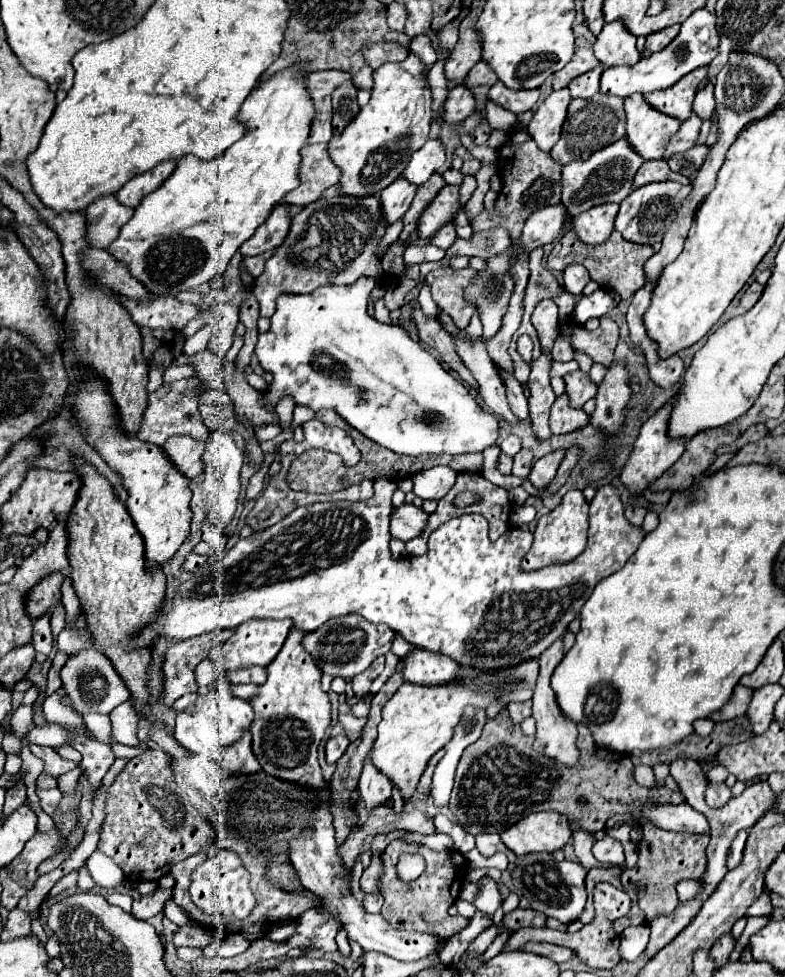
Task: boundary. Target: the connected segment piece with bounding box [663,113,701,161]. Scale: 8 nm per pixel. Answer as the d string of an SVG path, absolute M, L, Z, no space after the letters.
M693 113L687 121L681 123L679 131L671 137L669 145L665 147L665 155L663 155L663 159L667 161L669 157L673 157L673 155L677 155L677 153L683 153L683 151L691 149L691 147L695 145L697 137L699 137L699 127L701 127L701 119Z

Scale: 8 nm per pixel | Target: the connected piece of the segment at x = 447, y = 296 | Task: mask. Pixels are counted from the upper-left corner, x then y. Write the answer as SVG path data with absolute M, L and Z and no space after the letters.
M441 267L427 275L427 283L431 285L433 301L453 319L458 329L464 330L475 313L473 305L465 303L463 289L471 283L475 277L475 269L449 269Z

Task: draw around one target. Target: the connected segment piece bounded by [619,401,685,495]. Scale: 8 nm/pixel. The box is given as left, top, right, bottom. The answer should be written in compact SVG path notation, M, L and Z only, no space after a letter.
M671 401L665 403L653 417L649 417L643 423L643 427L639 431L639 437L633 443L633 451L631 451L629 459L625 461L625 465L621 467L619 479L627 487L629 495L643 495L643 491L655 479L659 479L659 475L663 475L681 457L681 453L685 449L685 441L683 439L671 439L667 435L667 421L669 421L669 413L671 413L671 407L669 405L671 405Z

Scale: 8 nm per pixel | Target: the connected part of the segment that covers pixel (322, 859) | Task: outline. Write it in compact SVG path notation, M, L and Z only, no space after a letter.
M321 805L313 815L315 815L313 825L311 825L313 833L299 835L289 841L289 857L291 857L295 871L299 873L301 885L321 897L321 903L325 905L325 909L329 913L333 913L333 917L341 923L341 927L347 931L347 935L351 939L355 939L365 951L373 949L373 951L385 953L397 961L417 961L417 959L429 957L431 953L437 953L445 945L443 937L437 937L431 933L393 929L379 913L369 915L361 907L361 903L351 893L351 885L349 885L351 871L345 869L345 865L341 863L341 855L339 855L337 843L335 843L333 817L331 817L327 805Z

